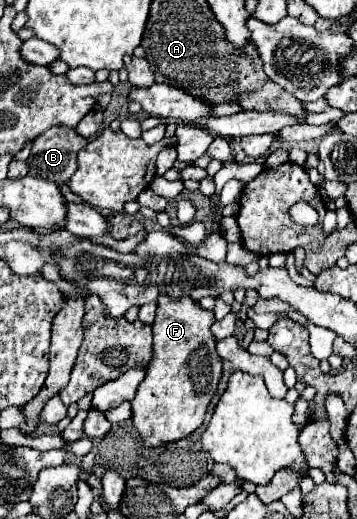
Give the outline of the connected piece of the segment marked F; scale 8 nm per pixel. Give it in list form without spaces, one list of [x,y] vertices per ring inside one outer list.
[[[159,296],[159,308],[153,322],[153,360],[147,368],[145,380],[139,384],[137,396],[131,400],[133,426],[139,430],[141,440],[147,448],[157,448],[169,442],[183,440],[203,424],[209,402],[217,394],[217,386],[223,374],[223,362],[215,352],[215,336],[211,334],[213,322],[213,312],[203,310],[193,300],[181,298],[173,302],[169,296]]]

